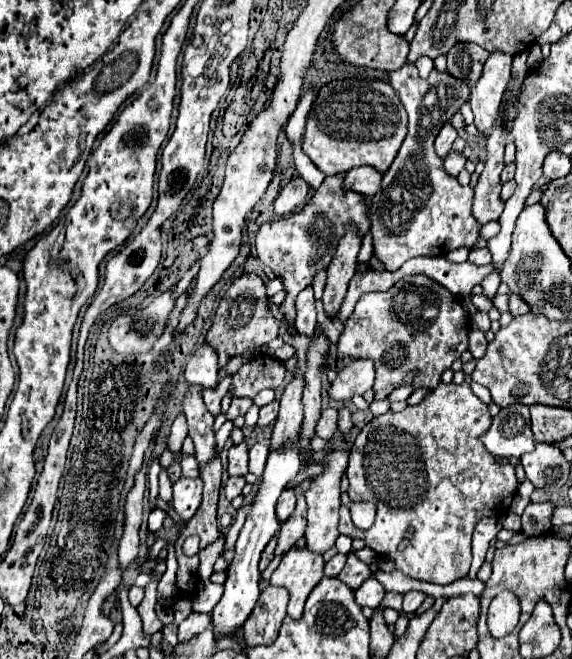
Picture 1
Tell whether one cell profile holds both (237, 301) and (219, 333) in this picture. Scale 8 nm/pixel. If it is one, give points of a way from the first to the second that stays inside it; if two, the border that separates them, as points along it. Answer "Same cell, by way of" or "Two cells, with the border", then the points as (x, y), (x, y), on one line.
Same cell, by way of (228, 325)

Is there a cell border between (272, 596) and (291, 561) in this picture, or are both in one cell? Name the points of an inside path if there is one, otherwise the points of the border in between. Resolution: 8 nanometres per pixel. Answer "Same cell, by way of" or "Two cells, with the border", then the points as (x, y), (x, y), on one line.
Two cells, with the border (269, 584), (273, 584), (274, 586), (281, 586), (288, 590), (289, 602), (287, 607), (287, 614)

